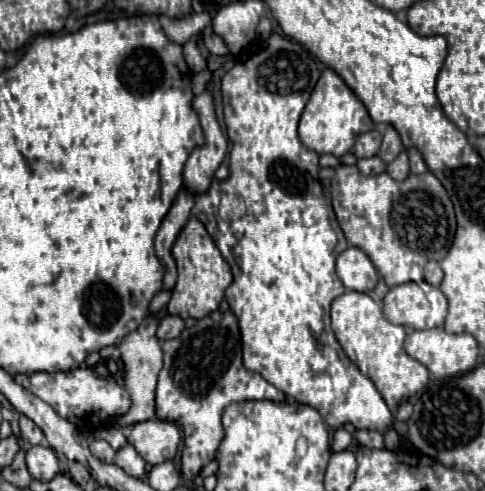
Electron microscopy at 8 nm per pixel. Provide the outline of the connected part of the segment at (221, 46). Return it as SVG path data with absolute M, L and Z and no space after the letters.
M205 27L201 35L203 35L203 43L211 55L225 55L227 53L227 45L223 43L223 39L219 35L213 33L211 27Z

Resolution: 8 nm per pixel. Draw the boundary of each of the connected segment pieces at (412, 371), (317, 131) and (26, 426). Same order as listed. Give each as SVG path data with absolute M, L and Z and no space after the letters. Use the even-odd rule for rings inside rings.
M345 291L331 305L331 329L343 347L345 355L359 367L359 371L373 381L387 407L395 413L401 401L424 389L429 381L425 365L403 351L405 327L393 325L383 317L383 309L367 293Z
M325 69L317 81L317 85L311 91L309 103L305 105L301 119L299 119L299 139L301 143L323 155L331 153L335 157L341 157L349 153L361 133L367 133L375 129L375 123L371 121L365 105L359 101L359 97L347 87L347 83L333 71Z
M25 415L19 417L19 427L21 427L21 433L23 433L23 439L29 443L29 445L39 445L41 439L43 439L43 431Z

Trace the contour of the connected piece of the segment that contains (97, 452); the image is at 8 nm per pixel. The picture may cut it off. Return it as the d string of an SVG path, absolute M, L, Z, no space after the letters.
M91 441L89 443L89 449L91 449L91 453L97 457L97 459L101 459L101 461L105 461L105 463L113 463L113 457L115 457L115 451L111 449L111 445L107 443L107 441Z

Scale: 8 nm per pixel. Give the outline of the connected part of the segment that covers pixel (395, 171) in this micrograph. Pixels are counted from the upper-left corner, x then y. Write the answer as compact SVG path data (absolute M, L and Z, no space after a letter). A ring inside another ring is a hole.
M399 153L395 161L391 161L387 165L387 173L395 179L395 181L405 181L405 177L409 177L409 159L407 153Z

